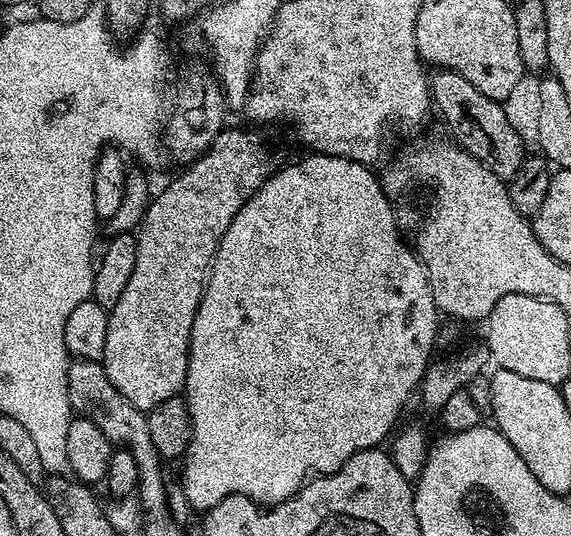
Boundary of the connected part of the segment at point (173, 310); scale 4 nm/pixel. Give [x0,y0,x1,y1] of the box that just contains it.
[102,128,278,412]

